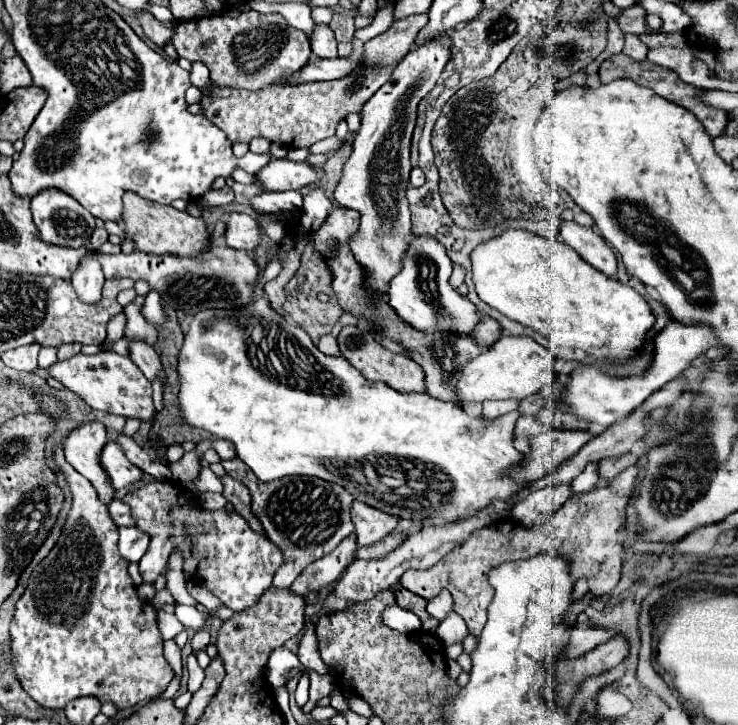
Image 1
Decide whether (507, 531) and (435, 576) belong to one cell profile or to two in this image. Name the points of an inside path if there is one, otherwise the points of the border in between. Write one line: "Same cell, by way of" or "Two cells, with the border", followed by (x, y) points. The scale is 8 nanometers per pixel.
Same cell, by way of (470, 546)

